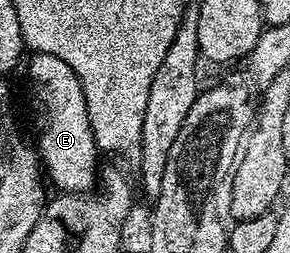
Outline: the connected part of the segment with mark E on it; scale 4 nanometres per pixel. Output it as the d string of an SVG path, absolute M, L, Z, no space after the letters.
M48 53L30 54L27 65L27 77L31 80L31 89L35 92L35 97L39 100L39 109L43 112L43 126L39 129L39 145L37 144L37 152L42 168L45 170L46 176L53 184L63 193L81 193L86 194L89 188L97 181L97 169L95 173L95 156L97 150L95 148L95 140L93 133L89 127L89 107L85 103L85 91L81 87L79 77L73 71L73 67L69 67L69 63L65 63L63 59L57 59L55 55Z

